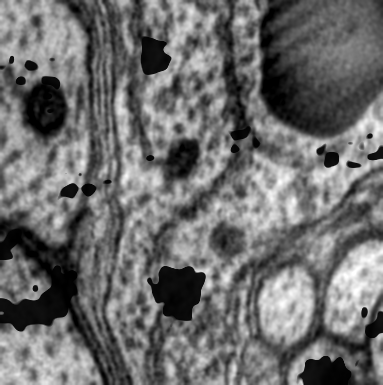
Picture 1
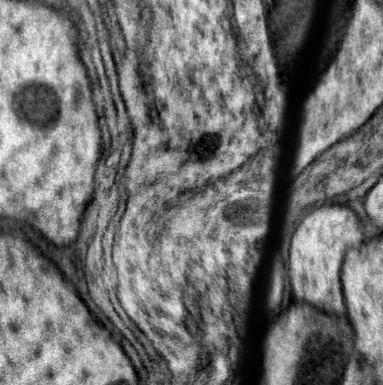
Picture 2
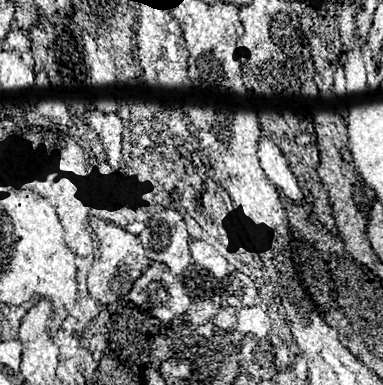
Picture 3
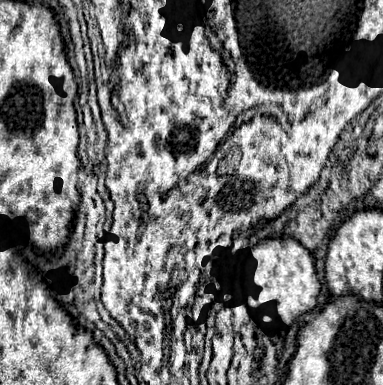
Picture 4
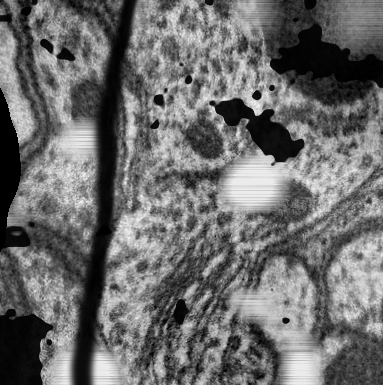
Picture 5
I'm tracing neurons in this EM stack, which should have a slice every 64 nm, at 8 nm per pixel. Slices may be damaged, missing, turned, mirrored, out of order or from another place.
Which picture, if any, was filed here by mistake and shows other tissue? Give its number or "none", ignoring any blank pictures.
3

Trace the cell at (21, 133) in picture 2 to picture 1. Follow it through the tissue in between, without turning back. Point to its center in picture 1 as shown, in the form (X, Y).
(28, 167)

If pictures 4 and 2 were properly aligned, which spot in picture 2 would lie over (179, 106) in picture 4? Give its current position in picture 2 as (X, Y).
(211, 115)

